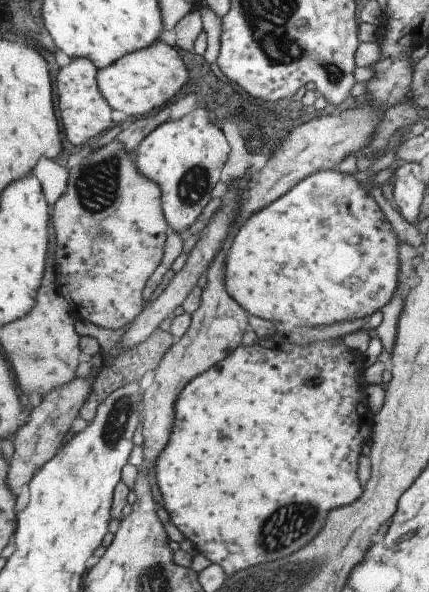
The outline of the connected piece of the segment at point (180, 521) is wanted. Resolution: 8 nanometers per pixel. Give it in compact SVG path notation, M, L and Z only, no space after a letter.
M276 335L256 339L251 345L245 347L239 345L230 355L225 356L224 360L191 380L176 399L176 426L171 434L172 438L159 454L155 464L157 486L172 524L210 563L222 567L225 576L232 576L254 564L280 560L296 552L320 532L328 510L344 504L352 504L356 496L362 494L362 488L356 478L356 468L358 468L361 446L370 436L370 414L368 414L369 407L365 403L364 391L359 382L361 364L362 354L347 349L342 342L331 344L331 340L328 340L297 346L290 344L283 335Z

